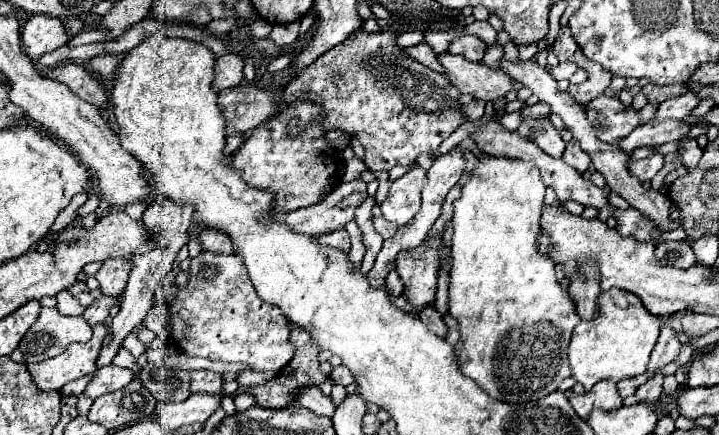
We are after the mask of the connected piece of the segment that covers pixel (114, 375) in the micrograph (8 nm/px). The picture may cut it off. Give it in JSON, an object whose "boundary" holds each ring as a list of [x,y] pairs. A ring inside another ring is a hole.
{"boundary":[[[109,365],[109,367],[103,367],[95,373],[95,377],[91,379],[91,383],[87,385],[87,389],[83,393],[91,399],[97,399],[99,395],[107,395],[111,391],[117,391],[131,381],[133,381],[133,373],[129,369]]]}

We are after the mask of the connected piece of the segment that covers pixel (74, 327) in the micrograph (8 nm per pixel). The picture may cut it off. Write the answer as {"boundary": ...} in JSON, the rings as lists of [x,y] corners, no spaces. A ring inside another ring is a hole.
{"boundary":[[[41,309],[39,319],[25,333],[19,351],[27,363],[41,363],[57,357],[75,341],[89,341],[91,327],[83,317],[65,317],[57,309]]]}

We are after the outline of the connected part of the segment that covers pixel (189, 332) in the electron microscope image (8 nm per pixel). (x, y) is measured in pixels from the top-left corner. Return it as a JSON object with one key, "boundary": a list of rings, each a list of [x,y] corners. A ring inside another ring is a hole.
{"boundary":[[[201,251],[191,259],[187,283],[177,287],[165,305],[171,337],[189,357],[205,357],[223,363],[239,361],[251,365],[255,371],[281,371],[295,355],[287,319],[283,319],[279,307],[271,307],[269,303],[263,303],[259,295],[255,295],[255,287],[251,287],[251,279],[239,255]],[[203,265],[217,267],[217,279],[197,279],[195,271],[199,271]]]}

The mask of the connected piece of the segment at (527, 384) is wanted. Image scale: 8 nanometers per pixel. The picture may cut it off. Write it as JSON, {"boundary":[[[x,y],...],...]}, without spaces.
{"boundary":[[[491,155],[475,165],[471,181],[453,203],[449,315],[459,321],[461,339],[455,345],[457,363],[463,375],[469,375],[487,395],[505,403],[535,401],[557,391],[557,385],[571,375],[567,347],[573,327],[581,321],[569,291],[561,287],[555,277],[555,263],[537,251],[543,195],[545,183],[535,163]]]}

